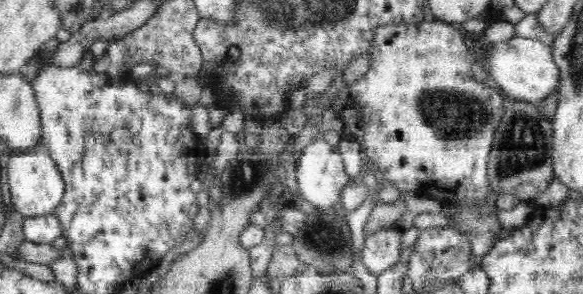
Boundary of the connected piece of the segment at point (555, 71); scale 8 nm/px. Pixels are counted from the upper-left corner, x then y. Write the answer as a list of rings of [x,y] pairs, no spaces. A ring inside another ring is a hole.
[[[513,35],[511,40],[496,44],[495,47],[485,51],[484,59],[489,65],[487,72],[508,99],[537,105],[539,101],[546,100],[559,92],[560,66],[556,64],[552,47],[548,43]]]

